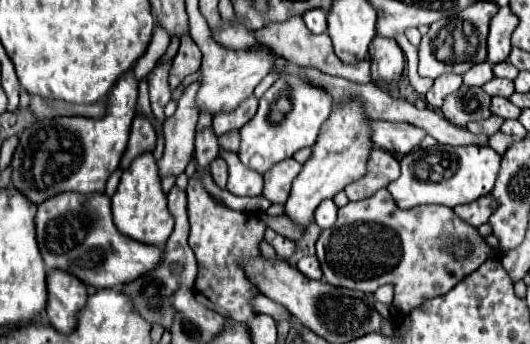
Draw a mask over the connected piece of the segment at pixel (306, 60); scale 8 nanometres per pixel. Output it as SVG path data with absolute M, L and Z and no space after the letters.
M294 17L294 19L288 19L284 23L272 23L268 27L262 27L262 29L258 29L258 37L264 45L268 45L272 51L284 55L292 63L306 65L306 67L316 67L316 69L320 69L328 75L336 75L336 77L342 77L342 79L348 79L348 81L354 81L354 83L368 83L370 81L370 61L362 61L358 65L342 63L334 55L330 37L326 33L322 33L322 35L310 33L308 27L304 25L302 17Z

